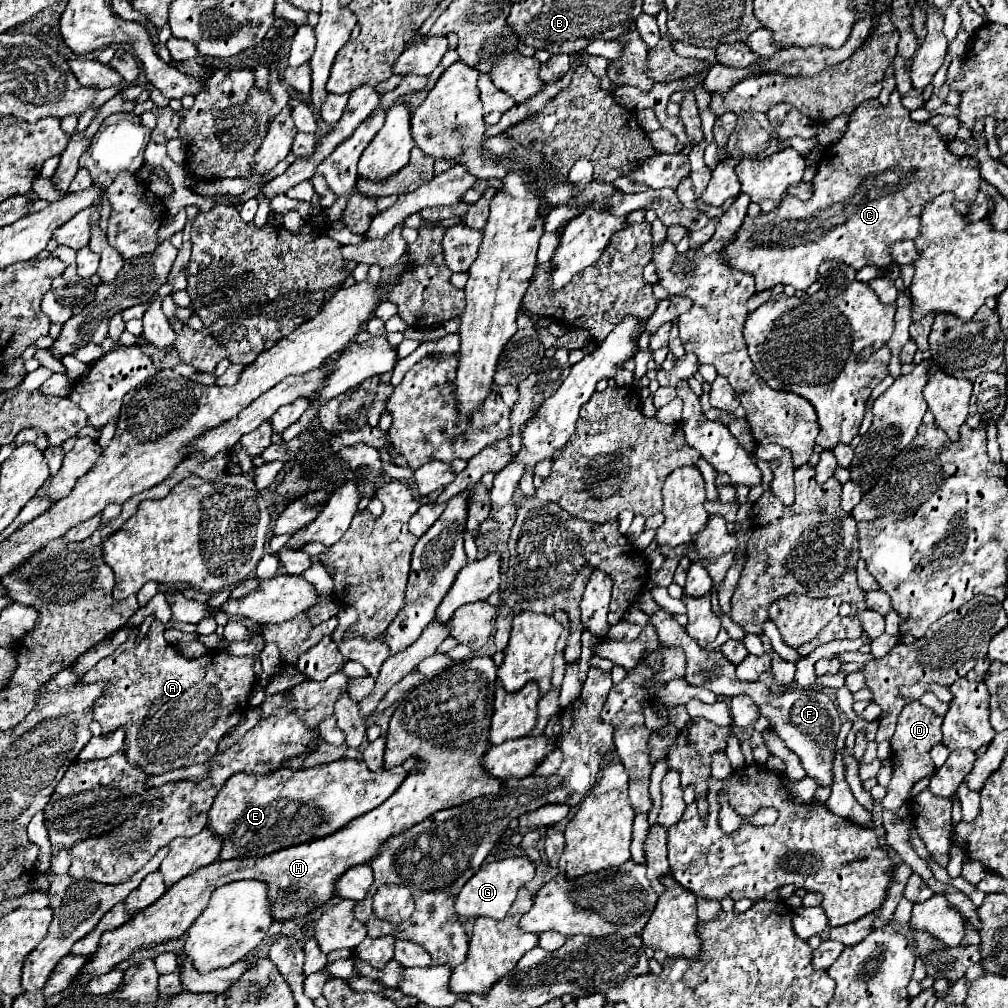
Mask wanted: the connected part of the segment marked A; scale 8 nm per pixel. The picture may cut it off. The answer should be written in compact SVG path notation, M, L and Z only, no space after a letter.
M155 619L141 643L135 643L139 627L131 627L127 641L119 645L113 655L101 659L91 671L81 677L81 683L103 681L107 685L103 695L93 705L93 719L101 723L103 735L113 733L119 727L125 731L123 753L127 755L127 761L141 767L149 777L163 775L171 769L199 765L211 759L217 753L217 743L241 721L249 709L247 701L255 685L255 661L251 657L235 657L225 651L211 649L199 659L187 659L171 643L165 641L163 631L165 625Z

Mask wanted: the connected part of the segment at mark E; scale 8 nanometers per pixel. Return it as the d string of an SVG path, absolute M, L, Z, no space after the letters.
M341 759L299 771L283 767L263 777L245 773L231 775L217 793L207 823L207 827L223 841L219 859L263 857L291 845L327 837L345 827L351 819L365 815L387 801L413 767L415 759L409 759L393 769L373 773L363 761Z

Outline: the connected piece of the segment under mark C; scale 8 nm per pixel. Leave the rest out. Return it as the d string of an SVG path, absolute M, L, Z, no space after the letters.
M893 91L887 105L881 105L877 99L861 103L855 115L851 115L849 129L841 141L823 151L823 159L819 161L817 175L813 179L813 197L801 201L785 195L771 213L763 213L757 219L747 217L737 235L737 243L725 251L725 259L729 259L731 267L753 273L757 279L757 291L765 291L777 283L805 291L815 283L817 267L827 259L845 261L853 269L861 269L865 265L885 269L893 263L889 243L897 239L917 239L921 207L925 207L931 197L951 191L955 195L955 211L965 215L969 211L969 203L973 203L979 193L979 181L981 175L977 159L957 159L951 155L947 145L939 137L935 139L935 133L929 131L927 123L917 123L909 117L909 111L901 105L899 91Z

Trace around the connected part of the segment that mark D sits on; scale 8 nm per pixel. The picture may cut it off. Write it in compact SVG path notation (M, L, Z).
M919 701L909 703L909 707L905 707L905 711L901 713L901 719L897 723L897 731L891 739L891 761L893 761L893 779L887 785L887 795L883 797L881 805L883 809L891 809L897 811L909 797L909 791L913 787L913 783L921 781L923 777L931 777L935 773L935 763L929 757L929 751L943 743L943 733L941 733L941 725L943 725L943 717L935 715L929 707L921 705Z

